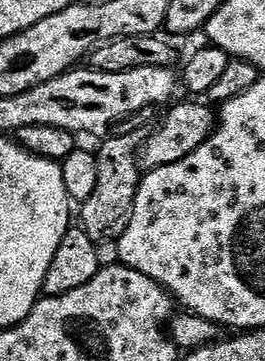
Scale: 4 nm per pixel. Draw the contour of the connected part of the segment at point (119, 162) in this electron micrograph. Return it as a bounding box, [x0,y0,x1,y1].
[80,135,140,244]

